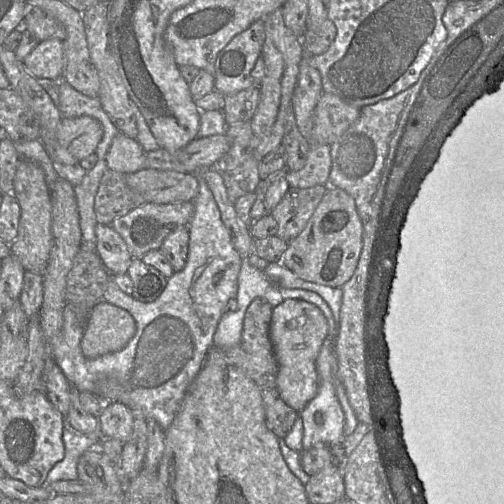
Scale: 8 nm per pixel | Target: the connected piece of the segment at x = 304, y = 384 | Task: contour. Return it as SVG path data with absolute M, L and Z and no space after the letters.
M287 299L272 310L270 340L278 365L278 392L282 400L299 413L318 392L316 359L327 335L327 320L322 311L311 303Z

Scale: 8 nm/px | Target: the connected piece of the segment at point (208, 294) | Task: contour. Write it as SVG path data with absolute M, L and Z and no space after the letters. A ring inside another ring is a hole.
M198 176L198 180L199 192L193 200L194 214L188 224L187 261L181 271L168 278L162 294L153 302L141 302L119 289L110 275L102 302L120 307L133 316L136 333L127 345L117 352L86 358L81 350L86 323L78 320L69 303L63 310L62 333L52 345L53 361L80 393L96 393L97 381L113 377L146 419L155 419L165 431L172 424L208 351L214 347L214 333L226 304L237 295L237 279L243 259L232 245L211 190L201 177Z

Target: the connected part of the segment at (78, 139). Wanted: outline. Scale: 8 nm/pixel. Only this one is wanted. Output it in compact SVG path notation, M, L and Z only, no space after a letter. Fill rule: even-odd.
M90 116L63 117L58 127L58 140L78 161L97 149L103 137L101 123Z

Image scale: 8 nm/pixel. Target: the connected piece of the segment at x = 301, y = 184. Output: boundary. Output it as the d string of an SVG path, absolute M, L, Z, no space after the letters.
M310 143L304 167L299 171L288 171L286 179L290 188L310 188L316 185L326 185L330 170L330 146Z

